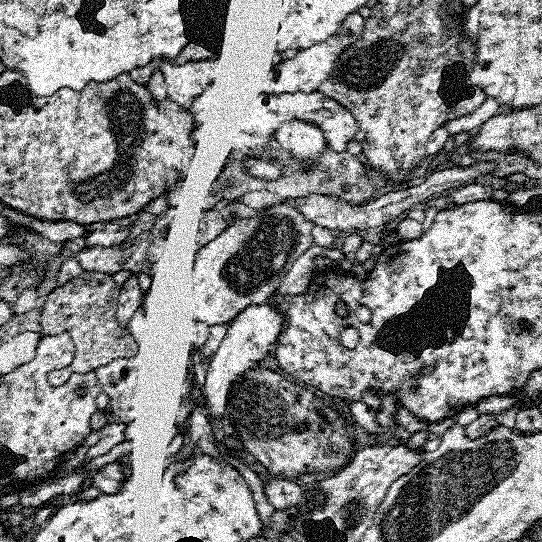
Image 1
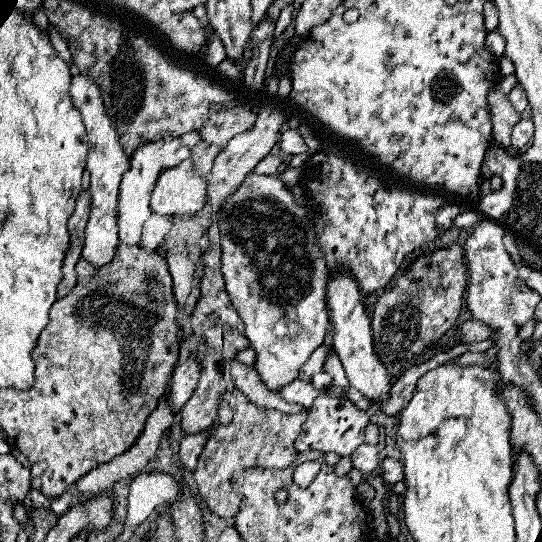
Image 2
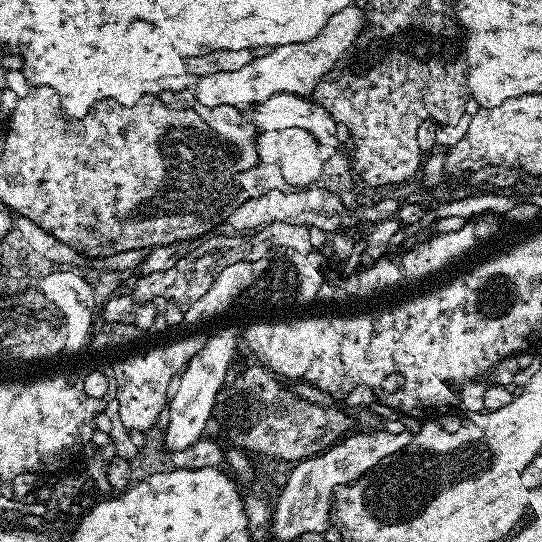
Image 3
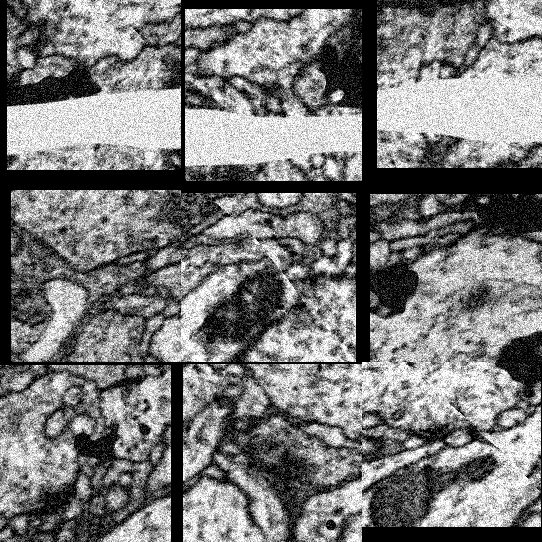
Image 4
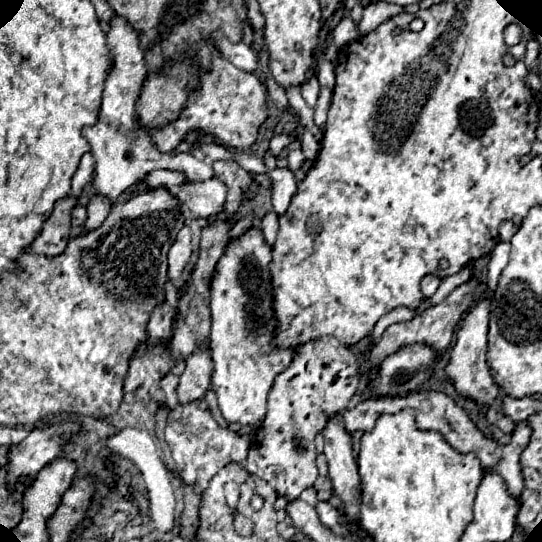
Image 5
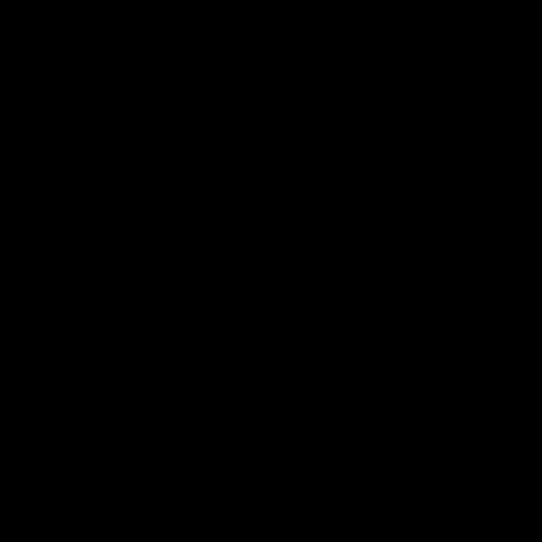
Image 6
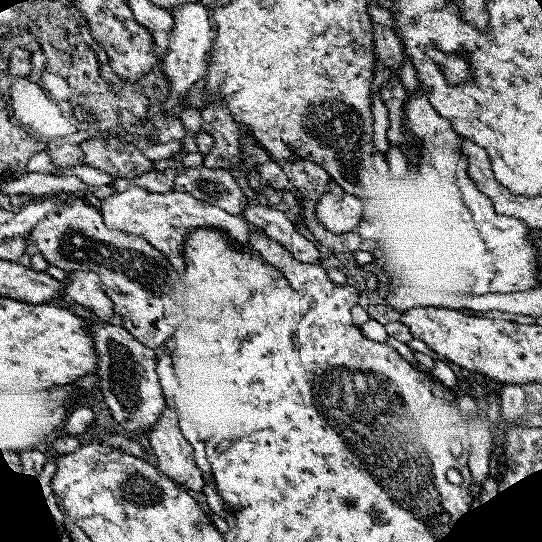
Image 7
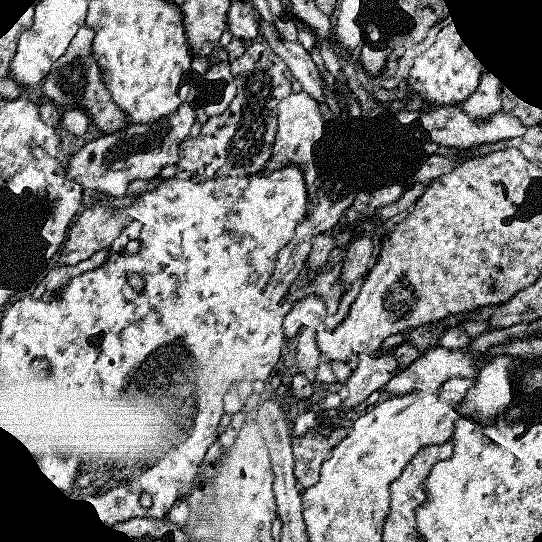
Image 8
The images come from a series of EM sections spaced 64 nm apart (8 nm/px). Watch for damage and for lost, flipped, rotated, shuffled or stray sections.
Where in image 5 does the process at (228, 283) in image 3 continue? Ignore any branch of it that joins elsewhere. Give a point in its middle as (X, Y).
(247, 360)

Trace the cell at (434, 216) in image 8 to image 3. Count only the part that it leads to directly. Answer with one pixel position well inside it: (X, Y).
(131, 179)

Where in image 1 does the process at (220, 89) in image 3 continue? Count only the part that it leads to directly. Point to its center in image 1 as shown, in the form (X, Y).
(305, 73)

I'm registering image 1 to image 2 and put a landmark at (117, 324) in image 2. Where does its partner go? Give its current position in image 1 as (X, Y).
(130, 147)

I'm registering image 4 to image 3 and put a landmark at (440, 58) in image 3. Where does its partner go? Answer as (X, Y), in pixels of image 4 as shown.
(449, 1)

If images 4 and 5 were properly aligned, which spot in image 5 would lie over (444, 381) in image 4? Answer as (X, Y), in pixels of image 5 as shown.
(474, 200)

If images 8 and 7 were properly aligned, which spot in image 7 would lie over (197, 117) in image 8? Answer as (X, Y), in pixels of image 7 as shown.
(106, 314)

